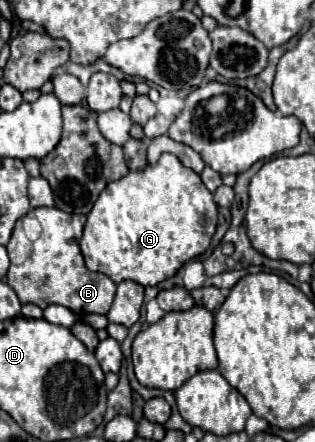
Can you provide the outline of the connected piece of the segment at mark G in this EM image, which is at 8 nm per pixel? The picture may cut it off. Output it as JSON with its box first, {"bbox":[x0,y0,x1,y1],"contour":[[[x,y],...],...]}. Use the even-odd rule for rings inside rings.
{"bbox":[80,154,218,286],"contour":[[[162,154],[156,166],[148,164],[144,170],[128,172],[124,178],[110,182],[104,188],[88,214],[80,250],[88,270],[102,272],[116,284],[132,280],[142,286],[156,286],[162,280],[172,278],[188,260],[206,252],[216,232],[216,218],[218,206],[208,188],[202,184],[200,176],[182,166],[174,154]]]}

